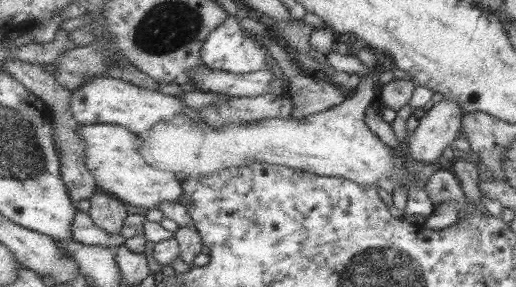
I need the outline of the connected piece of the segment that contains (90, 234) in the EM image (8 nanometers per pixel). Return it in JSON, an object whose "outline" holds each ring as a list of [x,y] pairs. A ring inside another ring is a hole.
{"outline":[[[78,210],[73,223],[74,239],[79,243],[88,246],[106,247],[116,251],[120,246],[126,243],[125,237],[119,233],[111,235],[107,231],[100,229],[91,218],[88,211]]]}

